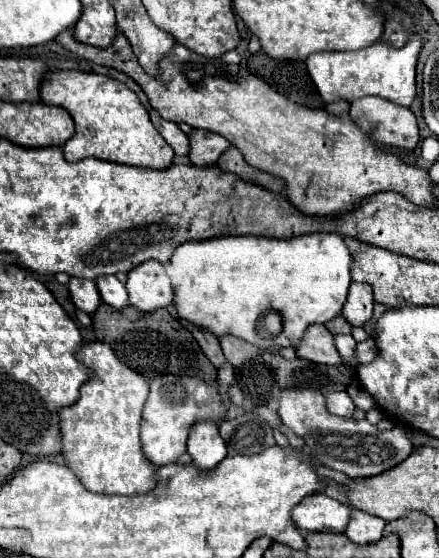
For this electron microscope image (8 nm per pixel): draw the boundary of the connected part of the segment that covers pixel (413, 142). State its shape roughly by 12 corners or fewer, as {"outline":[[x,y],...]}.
{"outline":[[360,97],[350,115],[388,147],[414,149],[416,115],[388,99]]}

